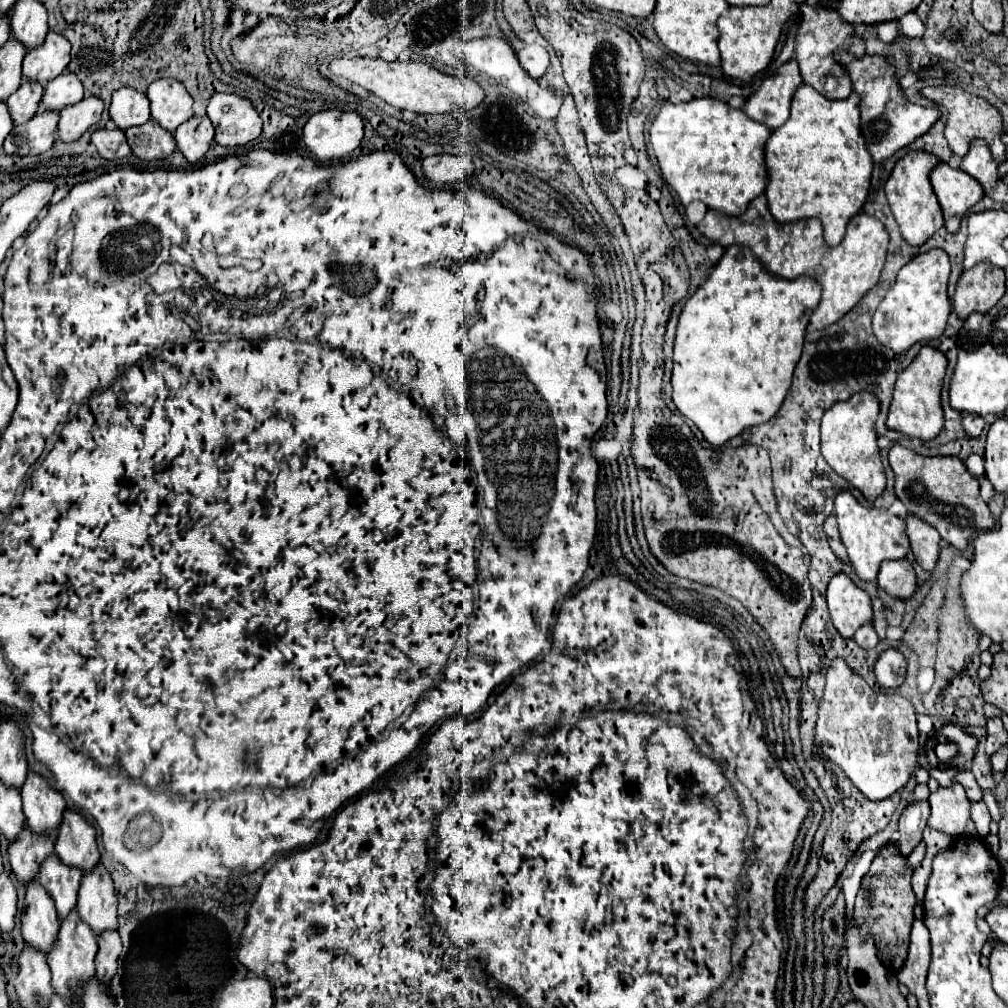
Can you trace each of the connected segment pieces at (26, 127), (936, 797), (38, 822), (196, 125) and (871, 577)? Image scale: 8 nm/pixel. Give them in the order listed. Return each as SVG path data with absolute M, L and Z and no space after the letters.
M39 111L27 123L11 129L9 137L3 143L5 153L9 155L39 155L51 149L55 141L59 113L57 111Z
M953 783L949 787L941 787L939 791L931 793L929 805L931 817L927 825L931 829L947 835L961 835L965 831L965 825L971 819L971 803L965 795L963 785Z
M27 771L27 779L21 787L23 797L23 813L27 817L27 825L39 833L57 831L63 811L65 799L59 791L55 791L49 781L35 771Z
M193 115L183 125L177 127L175 139L177 139L177 147L185 155L185 159L189 163L195 163L207 153L211 141L213 141L213 125L207 115L203 115L203 117Z
M849 491L835 497L835 515L839 521L841 539L847 547L849 561L863 581L875 581L879 565L887 559L901 559L909 553L909 539L905 533L905 519L889 513L887 509L867 509Z

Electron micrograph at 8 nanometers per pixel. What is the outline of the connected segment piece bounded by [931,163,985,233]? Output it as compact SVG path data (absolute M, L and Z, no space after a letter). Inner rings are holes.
M947 163L933 169L931 183L943 209L947 231L957 233L963 215L985 195L981 183L965 171L949 167Z

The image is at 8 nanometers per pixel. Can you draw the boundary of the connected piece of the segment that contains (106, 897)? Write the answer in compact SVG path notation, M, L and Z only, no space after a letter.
M97 863L91 871L87 871L81 879L79 895L77 895L77 911L85 923L91 925L93 933L99 935L107 929L117 929L117 897L115 897L115 885L111 881L109 871Z

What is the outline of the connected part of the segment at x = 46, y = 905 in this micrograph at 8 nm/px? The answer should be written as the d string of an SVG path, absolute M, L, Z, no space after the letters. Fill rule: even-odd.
M37 879L29 881L27 893L25 893L25 907L21 913L23 923L23 939L37 947L43 953L51 951L51 945L57 939L59 931L59 915L49 899L49 893L45 887L39 885Z

